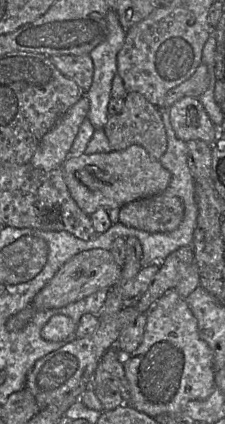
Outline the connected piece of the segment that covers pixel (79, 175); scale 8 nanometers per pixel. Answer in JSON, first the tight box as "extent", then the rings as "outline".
{"extent":[61,145,171,216],"outline":[[[140,145],[108,153],[69,155],[61,168],[72,198],[89,216],[99,208],[119,209],[129,202],[159,195],[165,192],[171,179],[170,172],[160,161],[153,159]]]}

